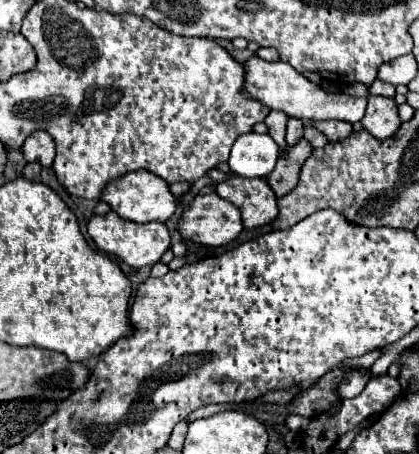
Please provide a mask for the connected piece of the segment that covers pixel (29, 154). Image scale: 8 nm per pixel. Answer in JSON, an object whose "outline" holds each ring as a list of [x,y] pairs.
{"outline":[[[36,130],[24,140],[24,158],[26,162],[40,162],[42,166],[52,166],[54,162],[54,140],[48,132]]]}

